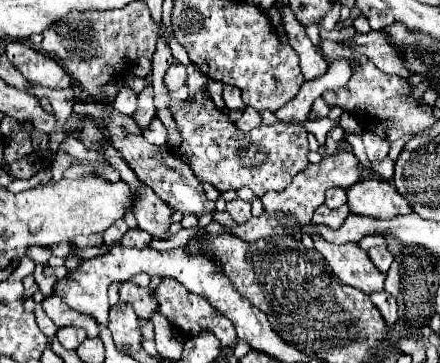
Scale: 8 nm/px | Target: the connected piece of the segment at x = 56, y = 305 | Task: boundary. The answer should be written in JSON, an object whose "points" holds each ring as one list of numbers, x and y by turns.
{"points":[[51,295,49,299,45,299,45,301,43,301,43,309,45,309,47,317,51,317,51,321,53,321,57,327,73,325,73,327,83,327,89,337,97,337,97,335,99,335,99,331,97,331,97,321,95,321,91,315,73,311,73,309,67,307,61,299,57,299,57,295]]}

